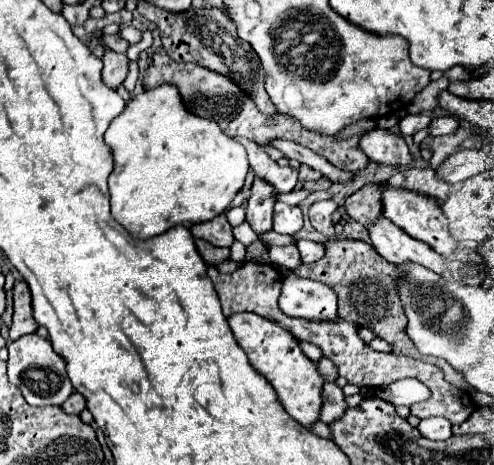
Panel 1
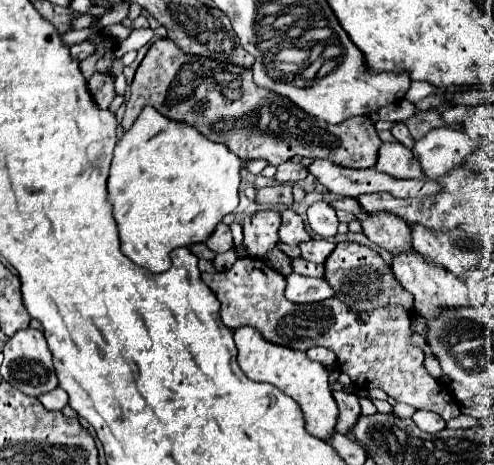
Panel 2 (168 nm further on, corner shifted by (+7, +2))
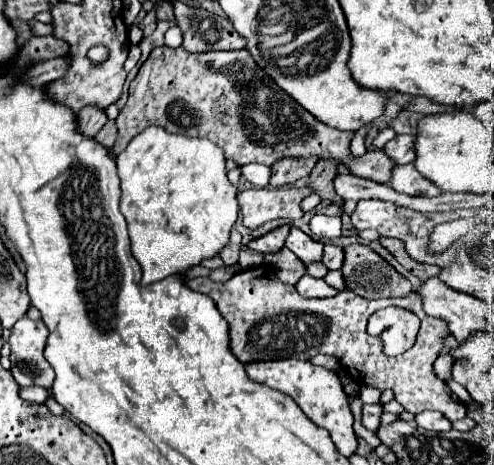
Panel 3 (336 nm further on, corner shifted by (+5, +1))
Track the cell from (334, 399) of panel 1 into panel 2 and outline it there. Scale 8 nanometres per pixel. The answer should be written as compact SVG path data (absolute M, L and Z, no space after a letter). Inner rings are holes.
M333 392L333 398L337 402L339 408L339 416L337 416L337 432L345 434L355 422L359 412L359 404L357 404L357 396L349 394L349 392Z

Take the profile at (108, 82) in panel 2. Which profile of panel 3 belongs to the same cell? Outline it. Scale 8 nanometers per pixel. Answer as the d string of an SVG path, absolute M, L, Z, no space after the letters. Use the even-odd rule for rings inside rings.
M83 107L77 119L77 129L79 133L87 135L87 137L95 137L97 131L107 123L107 117L103 111L95 111L95 107Z

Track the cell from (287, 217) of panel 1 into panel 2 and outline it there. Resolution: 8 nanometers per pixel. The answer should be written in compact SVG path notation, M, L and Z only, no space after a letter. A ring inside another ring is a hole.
M285 208L281 212L281 218L283 218L281 226L279 226L279 238L281 238L281 242L297 246L297 244L301 244L301 242L305 242L305 240L311 238L305 232L305 224L303 224L303 220L301 220L301 216L297 212L293 212L291 208Z

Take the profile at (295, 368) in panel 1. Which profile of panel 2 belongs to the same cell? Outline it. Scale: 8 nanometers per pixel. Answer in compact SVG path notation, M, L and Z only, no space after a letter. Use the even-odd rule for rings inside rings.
M253 326L233 330L233 338L235 338L237 350L239 350L237 360L239 360L241 370L251 380L269 382L269 384L277 386L283 394L291 396L301 406L301 412L305 418L305 430L309 434L325 440L335 432L335 420L337 420L339 410L337 410L337 404L329 390L329 382L327 382L329 372L325 366L309 360L307 354L301 350L289 350L285 346L265 342L265 338L261 338L261 334L257 334L257 330L253 330Z

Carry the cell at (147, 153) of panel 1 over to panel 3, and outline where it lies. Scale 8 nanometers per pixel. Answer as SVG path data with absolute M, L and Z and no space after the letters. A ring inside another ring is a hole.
M147 127L131 139L127 149L117 157L117 169L121 179L121 213L127 219L133 257L143 269L143 285L151 285L175 273L185 273L203 259L219 255L227 245L239 217L239 203L237 187L227 179L223 151L215 143L173 135L161 127Z

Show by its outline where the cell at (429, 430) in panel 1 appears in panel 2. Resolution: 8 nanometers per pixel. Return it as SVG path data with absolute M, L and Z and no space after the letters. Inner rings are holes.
M417 410L411 418L417 428L421 428L423 432L441 432L445 428L445 420L439 414L433 412L425 412L425 410Z

